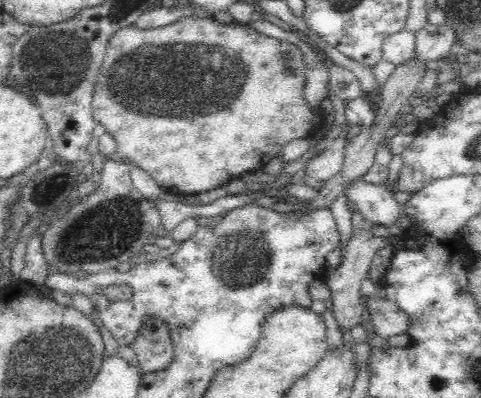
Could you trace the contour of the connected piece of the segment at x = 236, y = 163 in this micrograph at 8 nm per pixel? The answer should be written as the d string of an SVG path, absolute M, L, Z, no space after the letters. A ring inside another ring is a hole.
M183 17L180 21L159 28L139 28L135 23L129 24L129 26L113 32L107 42L103 66L94 88L92 117L98 124L105 127L105 132L115 139L115 157L123 162L135 163L135 166L147 172L163 190L183 196L213 190L237 179L247 170L262 169L291 140L303 138L303 136L309 137L317 132L316 128L325 113L320 108L309 107L305 100L307 66L303 55L296 45L264 35L251 28L249 24L237 22L233 25L221 25L213 17L208 19ZM288 68L295 70L295 74L285 75L284 70Z

